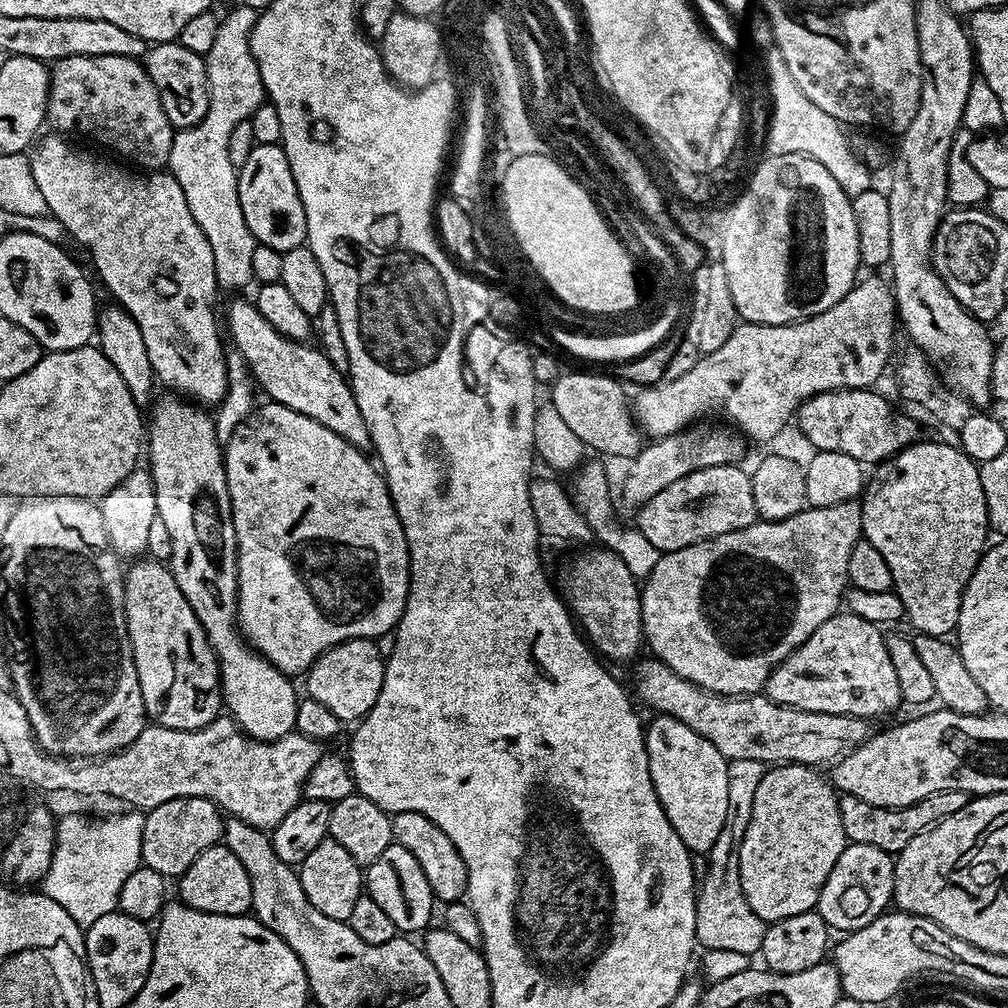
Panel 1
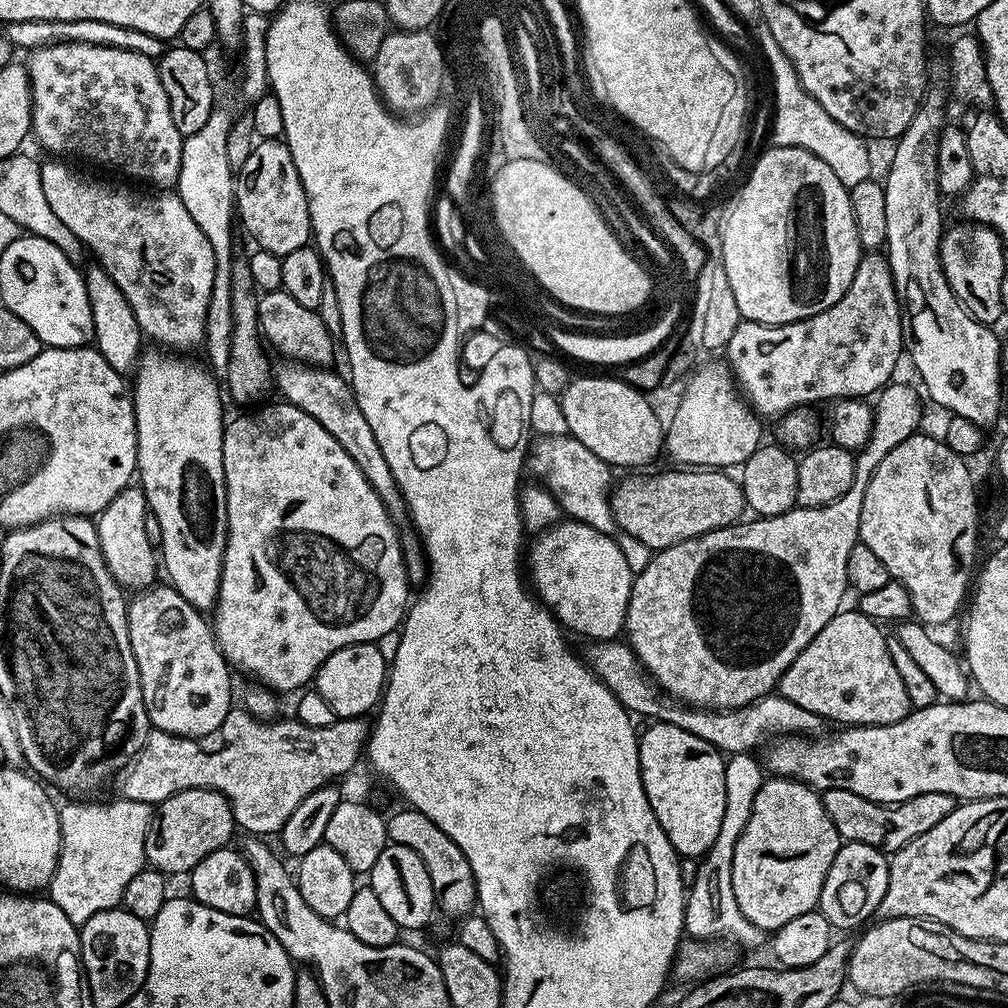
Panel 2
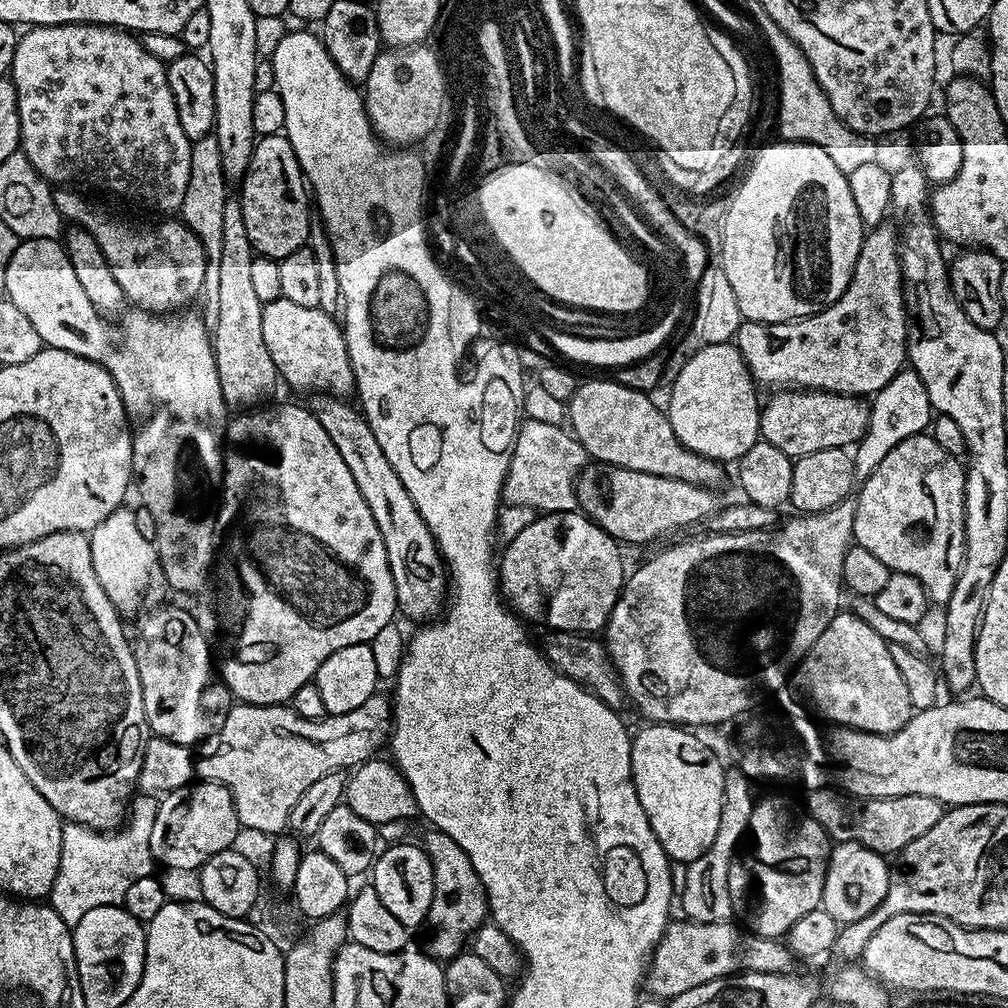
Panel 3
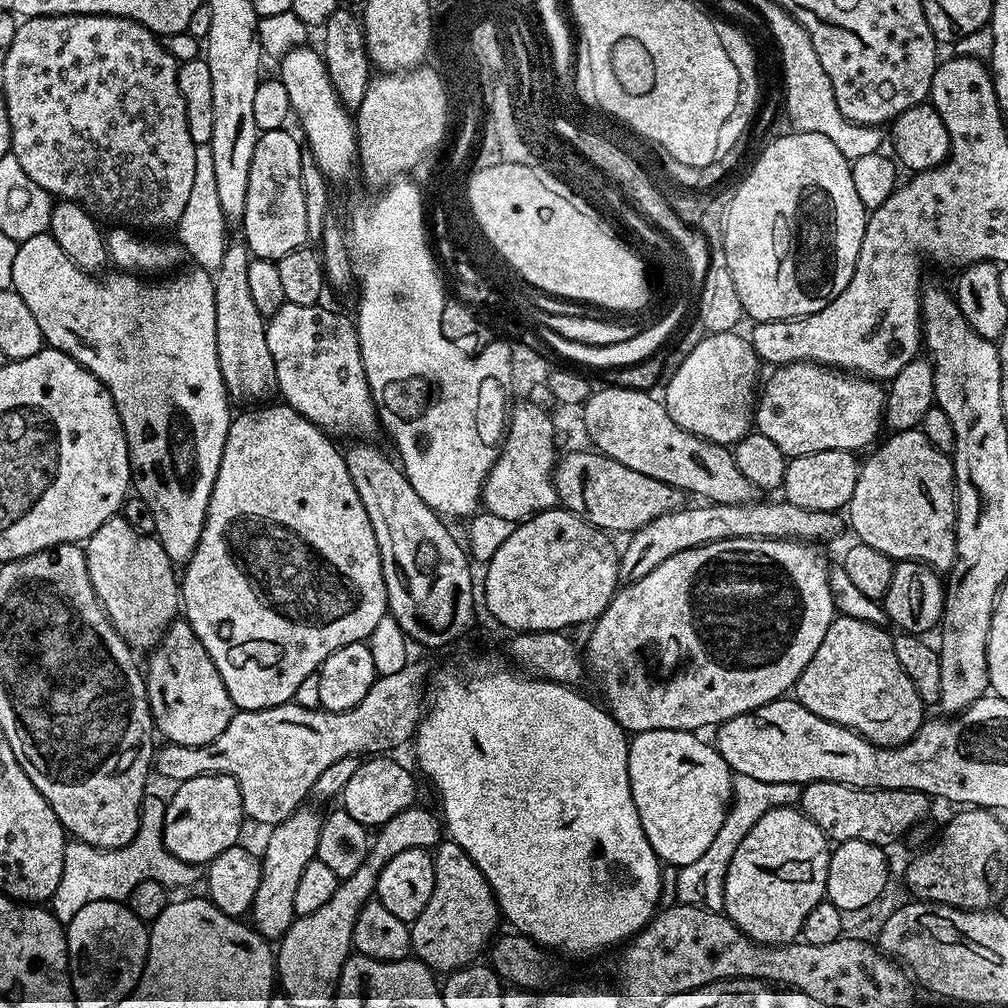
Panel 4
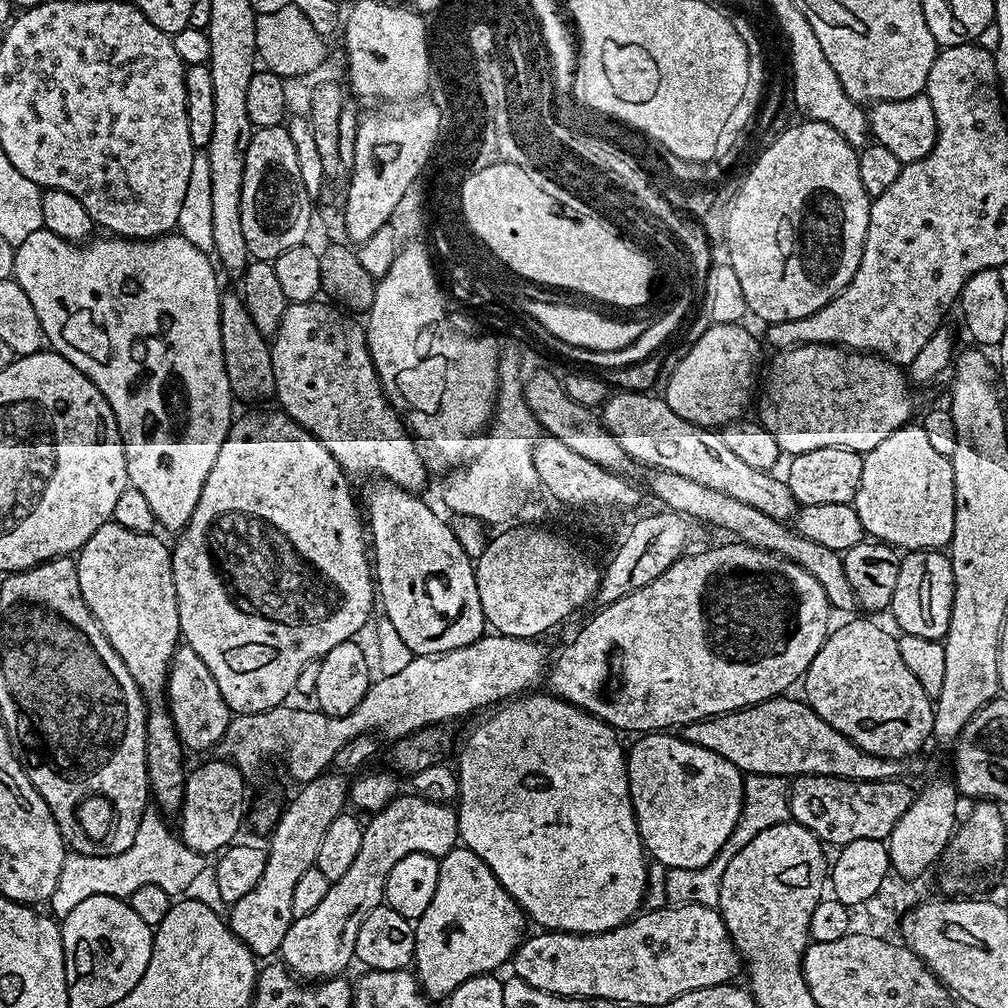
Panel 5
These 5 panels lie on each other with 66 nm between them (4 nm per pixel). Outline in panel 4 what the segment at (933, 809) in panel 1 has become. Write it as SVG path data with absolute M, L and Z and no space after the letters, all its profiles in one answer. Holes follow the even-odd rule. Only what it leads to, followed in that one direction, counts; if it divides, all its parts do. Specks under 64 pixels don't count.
M819 780L803 785L798 792L798 807L824 831L832 842L861 840L889 846L900 840L928 812L930 797L918 790L905 788L855 788L842 782Z

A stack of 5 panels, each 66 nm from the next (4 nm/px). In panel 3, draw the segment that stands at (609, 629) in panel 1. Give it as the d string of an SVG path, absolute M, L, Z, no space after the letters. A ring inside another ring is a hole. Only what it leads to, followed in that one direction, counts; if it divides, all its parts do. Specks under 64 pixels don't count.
M583 511L546 512L537 515L524 530L503 545L504 557L498 560L498 578L501 591L508 606L525 621L548 623L549 629L557 632L596 634L608 622L608 614L624 588L626 568L620 557L621 545L606 530L602 530Z

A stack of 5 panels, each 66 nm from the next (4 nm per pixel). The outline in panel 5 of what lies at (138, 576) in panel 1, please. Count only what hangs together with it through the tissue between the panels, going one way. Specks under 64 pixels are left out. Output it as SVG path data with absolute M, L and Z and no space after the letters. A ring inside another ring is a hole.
M186 646L177 647L172 655L172 664L168 667L166 703L181 744L191 751L192 748L196 752L215 749L234 719L232 709L226 706L226 698L222 698L222 690L218 690L218 682L214 682L214 674L210 674L202 658Z

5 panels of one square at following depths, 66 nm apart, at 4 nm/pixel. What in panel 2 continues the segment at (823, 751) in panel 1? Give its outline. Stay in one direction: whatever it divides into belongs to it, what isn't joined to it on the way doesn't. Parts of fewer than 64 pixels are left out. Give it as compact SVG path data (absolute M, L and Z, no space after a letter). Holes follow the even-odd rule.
M597 640L585 643L582 659L589 670L622 702L629 712L640 716L652 716L653 721L661 724L673 724L698 738L702 738L710 746L714 746L722 754L737 752L755 753L777 736L807 736L815 738L825 731L826 721L823 716L810 710L802 710L802 706L794 706L786 697L779 694L763 696L741 708L713 710L710 708L694 708L681 704L665 694L660 685L645 672L640 660L628 647L627 643L615 640Z

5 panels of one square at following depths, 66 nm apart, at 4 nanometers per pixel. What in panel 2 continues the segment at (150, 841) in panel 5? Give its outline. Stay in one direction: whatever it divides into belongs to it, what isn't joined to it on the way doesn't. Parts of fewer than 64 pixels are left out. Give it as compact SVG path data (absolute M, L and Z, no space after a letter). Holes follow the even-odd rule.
M115 799L109 804L68 804L60 808L60 857L46 892L77 926L83 926L94 914L121 907L130 878L146 867L144 847L153 805Z

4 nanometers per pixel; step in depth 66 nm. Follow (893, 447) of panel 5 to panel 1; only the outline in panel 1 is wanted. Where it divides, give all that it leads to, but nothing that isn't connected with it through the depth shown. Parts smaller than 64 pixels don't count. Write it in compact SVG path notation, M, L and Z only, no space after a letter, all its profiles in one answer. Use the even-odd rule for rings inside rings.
M926 440L911 444L908 448L903 448L901 452L896 453L896 455L889 456L873 471L877 471L873 476L871 473L860 504L862 526L864 527L862 536L863 539L870 542L870 546L874 546L874 550L878 550L878 554L882 554L882 558L886 558L886 566L890 566L890 574L892 575L892 587L902 598L902 606L904 607L907 623L912 623L916 627L914 628L915 631L922 635L948 638L956 631L958 614L962 606L962 594L966 590L966 586L970 582L981 556L984 554L986 545L989 543L990 527L987 518L986 497L982 490L977 461L970 459L955 443L939 444L936 440Z

